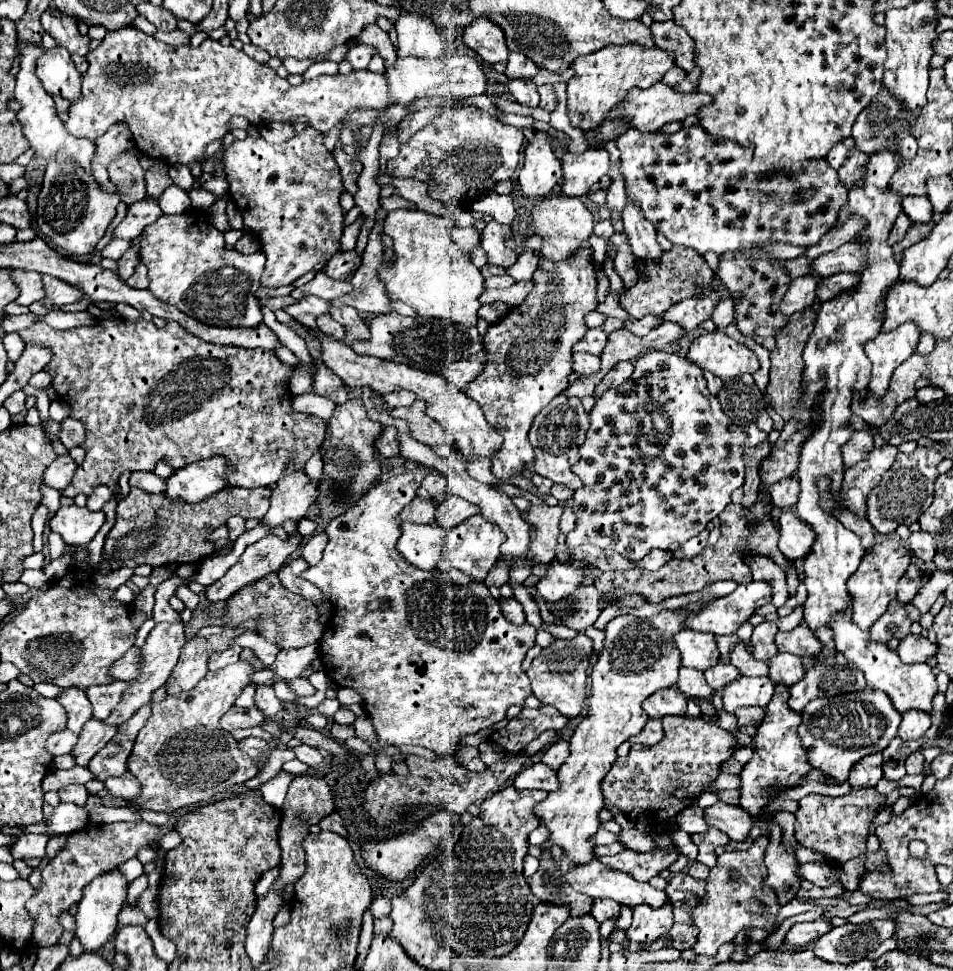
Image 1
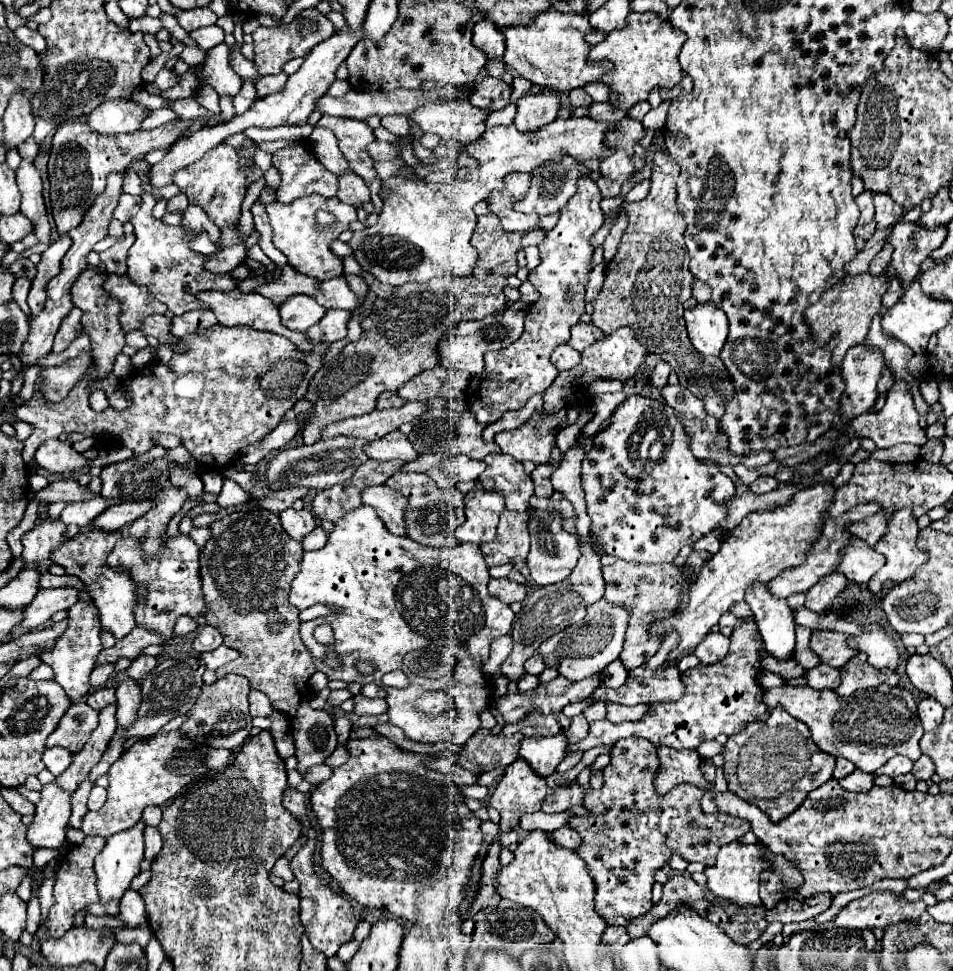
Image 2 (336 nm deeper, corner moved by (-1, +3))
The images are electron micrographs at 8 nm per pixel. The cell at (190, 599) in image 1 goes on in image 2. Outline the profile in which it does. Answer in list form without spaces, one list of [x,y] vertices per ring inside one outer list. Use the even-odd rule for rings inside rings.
[[[193,527],[189,535],[191,535],[191,539],[193,539],[199,547],[203,547],[203,545],[211,539],[211,529],[209,529],[209,527]]]

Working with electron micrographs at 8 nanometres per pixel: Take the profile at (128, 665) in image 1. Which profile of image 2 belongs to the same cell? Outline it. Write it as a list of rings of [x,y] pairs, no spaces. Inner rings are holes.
[[[113,687],[97,689],[97,691],[93,691],[93,693],[87,697],[85,703],[87,703],[91,709],[95,709],[95,711],[101,711],[101,709],[107,707],[107,705],[115,705],[115,703],[117,703],[117,699],[115,699],[115,689],[113,689]]]

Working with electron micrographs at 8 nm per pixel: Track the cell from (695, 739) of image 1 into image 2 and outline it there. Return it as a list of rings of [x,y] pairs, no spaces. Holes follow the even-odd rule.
[[[621,739],[613,747],[611,763],[603,769],[603,787],[599,791],[587,793],[583,799],[583,807],[589,811],[589,815],[573,815],[567,821],[567,827],[575,829],[581,835],[581,845],[575,849],[575,853],[587,863],[589,875],[595,881],[595,913],[605,919],[607,925],[623,925],[627,923],[627,919],[639,917],[653,907],[653,875],[657,869],[669,863],[671,853],[681,853],[681,857],[689,863],[697,861],[705,867],[713,867],[719,847],[723,843],[739,839],[749,831],[747,823],[733,815],[719,815],[719,811],[713,815],[705,815],[699,807],[699,799],[703,797],[703,793],[697,791],[697,787],[679,785],[673,787],[673,791],[667,795],[655,795],[653,777],[657,769],[659,757],[653,743],[647,743],[645,739]]]

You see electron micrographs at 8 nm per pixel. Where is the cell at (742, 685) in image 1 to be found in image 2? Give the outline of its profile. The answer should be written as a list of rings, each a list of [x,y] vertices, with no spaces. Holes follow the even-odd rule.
[[[785,685],[767,689],[763,699],[769,709],[781,705],[791,717],[803,721],[811,729],[811,739],[821,751],[833,757],[845,757],[865,773],[873,773],[895,755],[905,755],[911,761],[921,755],[919,739],[925,731],[917,715],[917,703],[913,695],[901,687],[879,685],[875,691],[859,691],[853,697],[841,697],[835,691],[815,691],[809,685]]]

